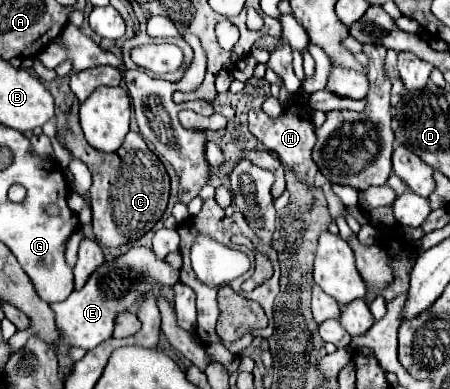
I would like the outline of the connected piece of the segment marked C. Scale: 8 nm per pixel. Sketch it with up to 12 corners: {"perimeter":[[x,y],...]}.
{"perimeter":[[78,118],[62,140],[92,172],[102,246],[138,240],[162,218],[170,180],[138,132],[106,154]]}

